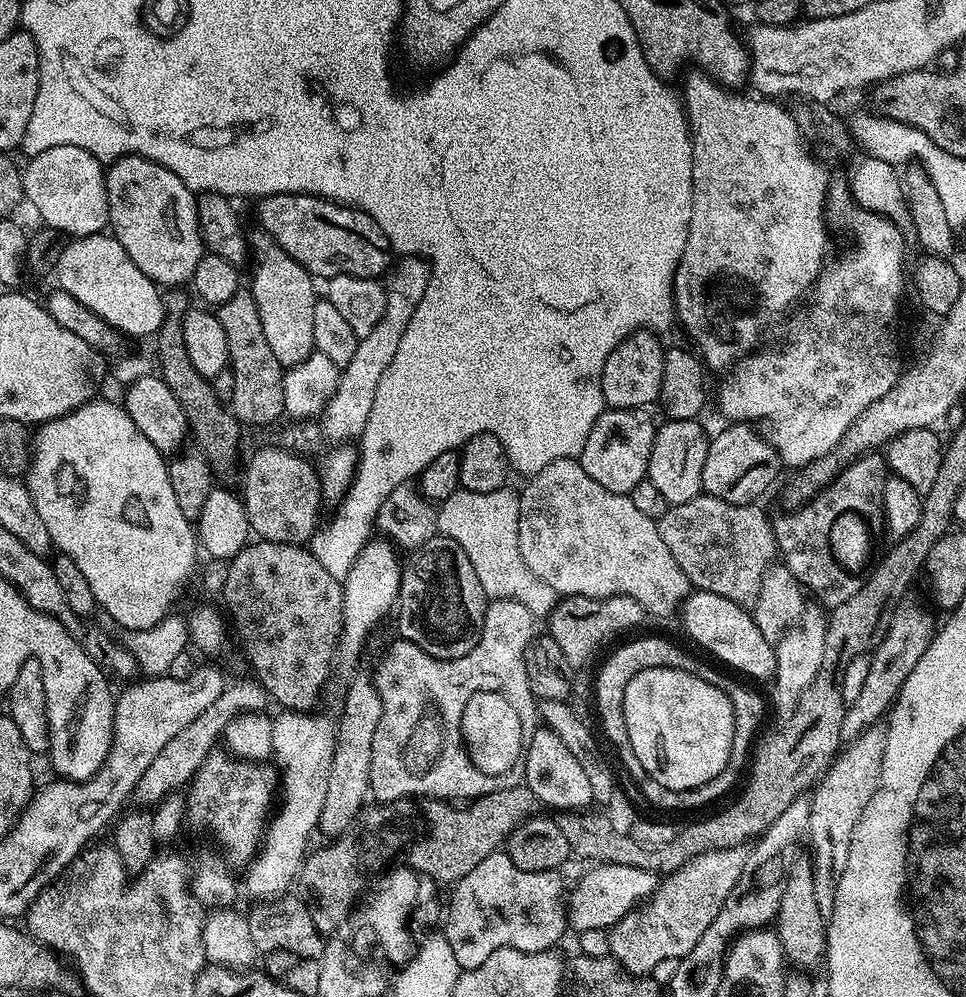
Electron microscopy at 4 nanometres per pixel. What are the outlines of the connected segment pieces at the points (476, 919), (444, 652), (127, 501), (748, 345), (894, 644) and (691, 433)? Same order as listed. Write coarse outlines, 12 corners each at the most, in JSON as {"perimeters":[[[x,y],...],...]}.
{"perimeters":[[[492,852],[456,881],[442,935],[461,969],[569,931],[556,870]],[[431,536],[400,573],[399,639],[470,654],[486,597],[466,550]],[[123,403],[35,429],[55,551],[129,633],[169,617],[198,537]],[[684,80],[672,294],[716,372],[825,267],[825,161],[783,103]],[[901,602],[844,709],[841,741],[879,725],[938,631]],[[665,419],[647,480],[668,505],[701,495],[709,433]]]}

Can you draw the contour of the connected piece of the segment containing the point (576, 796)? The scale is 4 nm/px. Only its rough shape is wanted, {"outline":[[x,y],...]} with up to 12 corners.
{"outline":[[537,727],[523,783],[560,812],[593,807],[590,778],[554,730]]}

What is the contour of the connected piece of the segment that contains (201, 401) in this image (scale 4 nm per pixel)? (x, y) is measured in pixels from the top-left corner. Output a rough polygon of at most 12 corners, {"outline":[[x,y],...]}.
{"outline":[[163,293],[160,379],[217,477],[236,468],[242,425],[194,370],[182,338],[189,293]]}

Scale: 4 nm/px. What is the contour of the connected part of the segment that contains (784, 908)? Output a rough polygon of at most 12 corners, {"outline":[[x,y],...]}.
{"outline":[[811,863],[782,890],[774,931],[793,969],[821,967],[828,925]]}

